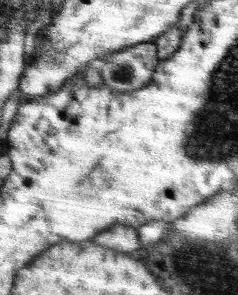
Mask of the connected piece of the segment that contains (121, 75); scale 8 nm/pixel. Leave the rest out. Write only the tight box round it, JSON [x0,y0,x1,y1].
[103,40,159,93]

